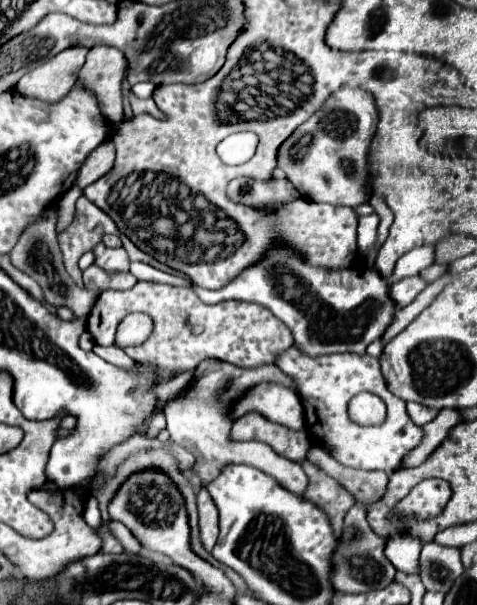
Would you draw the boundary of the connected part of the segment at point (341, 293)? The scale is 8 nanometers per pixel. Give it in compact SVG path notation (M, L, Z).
M274 243L260 261L240 271L228 285L220 289L194 287L194 291L204 303L236 299L270 309L292 331L294 345L312 357L328 353L364 355L366 347L380 339L394 315L394 303L378 271L368 267L316 267L310 265L300 251L284 243Z

